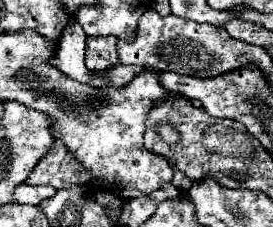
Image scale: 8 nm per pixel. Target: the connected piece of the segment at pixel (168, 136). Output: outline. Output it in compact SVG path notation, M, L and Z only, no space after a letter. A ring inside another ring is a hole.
M162 124L157 128L161 137L171 146L173 146L180 138L178 130L173 128L170 124Z

